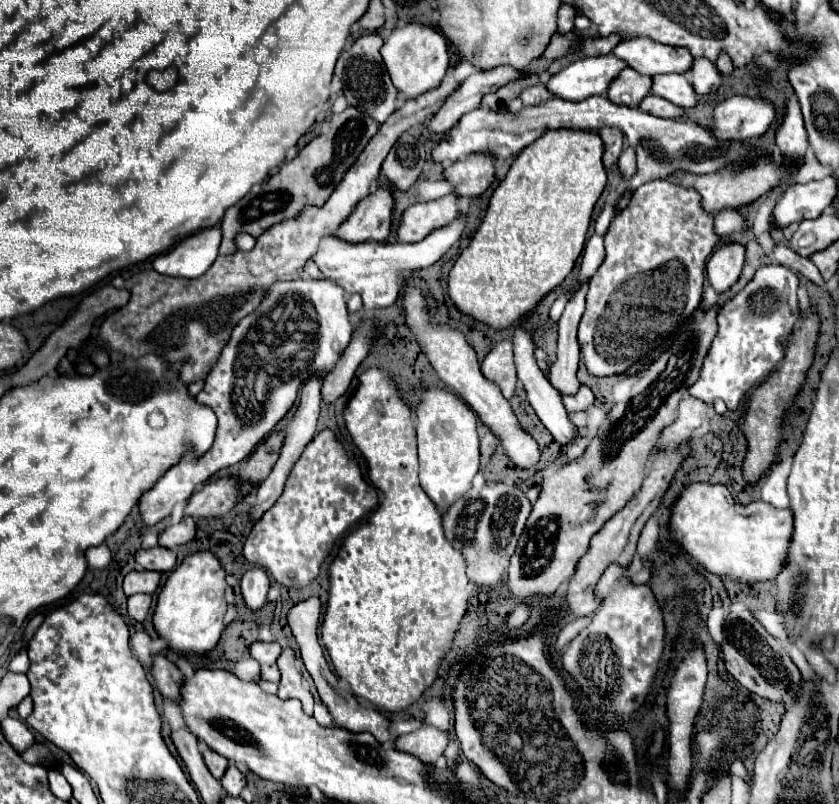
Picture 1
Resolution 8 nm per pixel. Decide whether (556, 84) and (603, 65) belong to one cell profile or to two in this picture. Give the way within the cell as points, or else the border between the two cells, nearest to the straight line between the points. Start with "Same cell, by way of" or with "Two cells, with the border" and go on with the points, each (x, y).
Same cell, by way of (573, 76)

